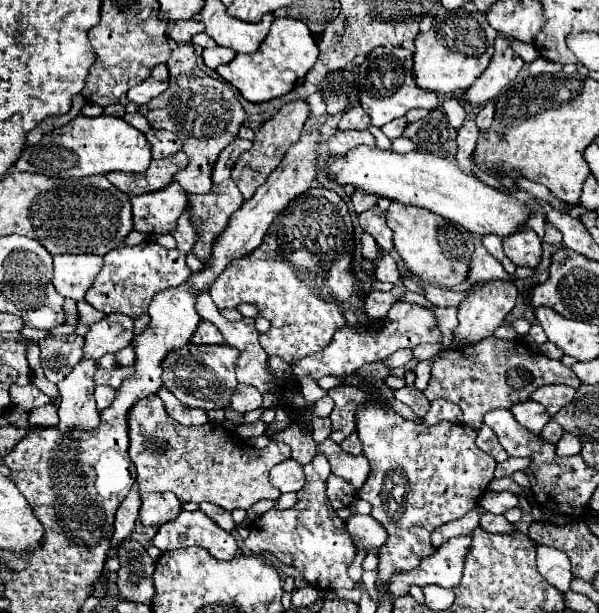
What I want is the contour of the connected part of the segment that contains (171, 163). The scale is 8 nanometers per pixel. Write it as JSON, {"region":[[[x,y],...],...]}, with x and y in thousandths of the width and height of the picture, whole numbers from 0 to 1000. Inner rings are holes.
{"region":[[[297,246],[274,259],[254,259],[250,272],[240,282],[180,282],[180,295],[190,299],[210,318],[240,318],[274,308],[290,295],[290,285],[314,269],[314,256],[307,246]]]}

